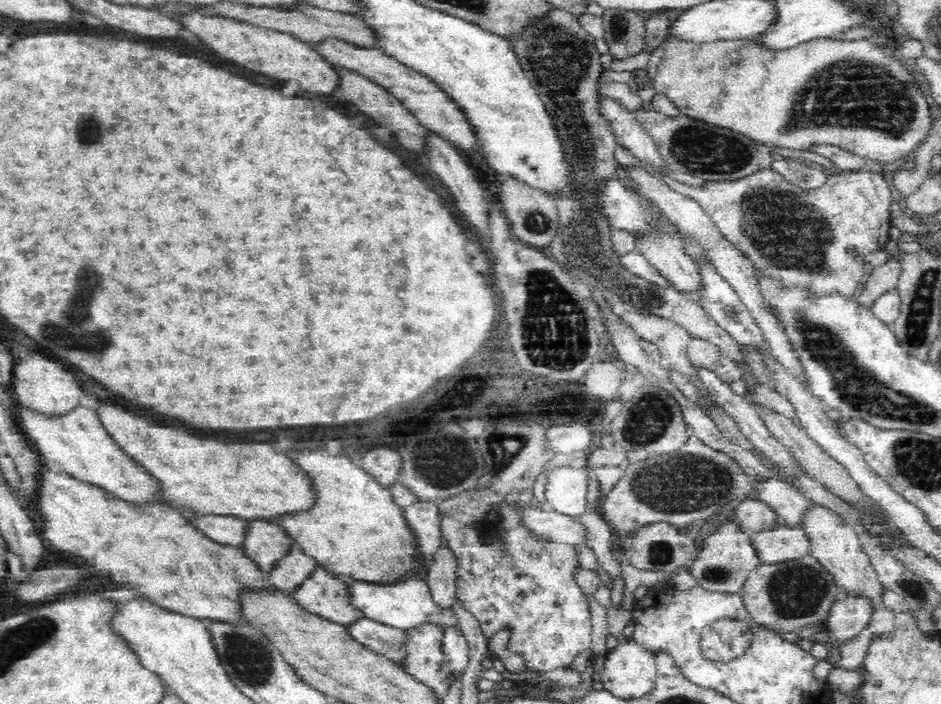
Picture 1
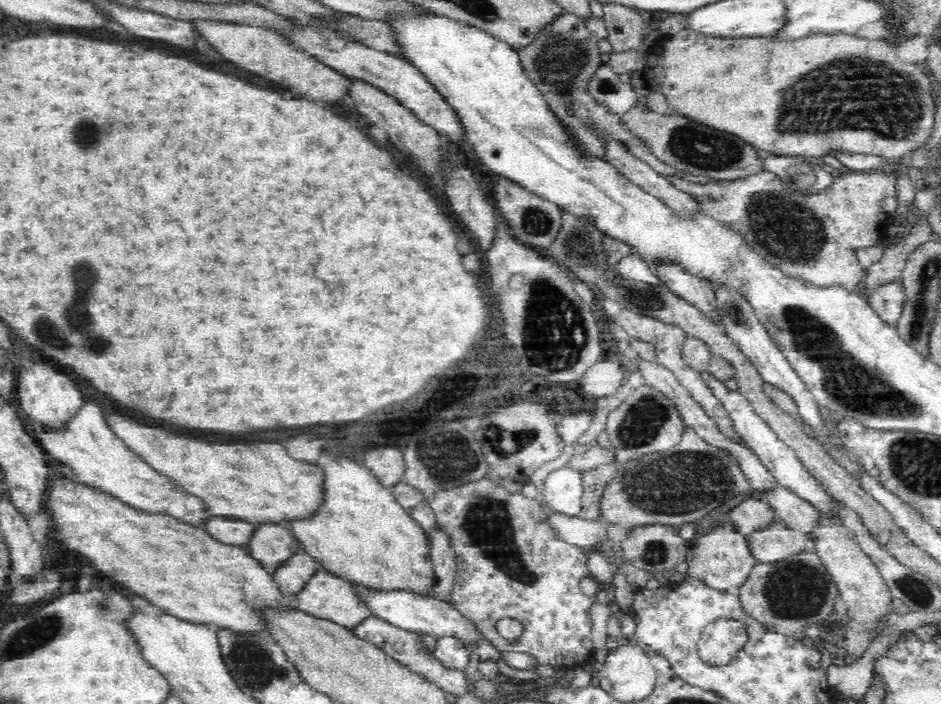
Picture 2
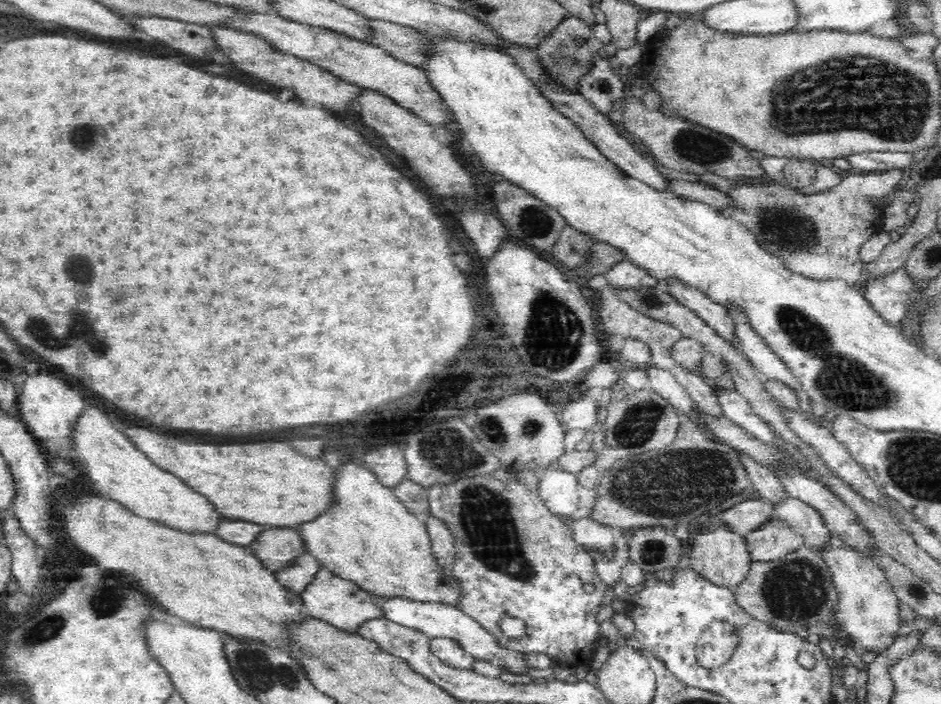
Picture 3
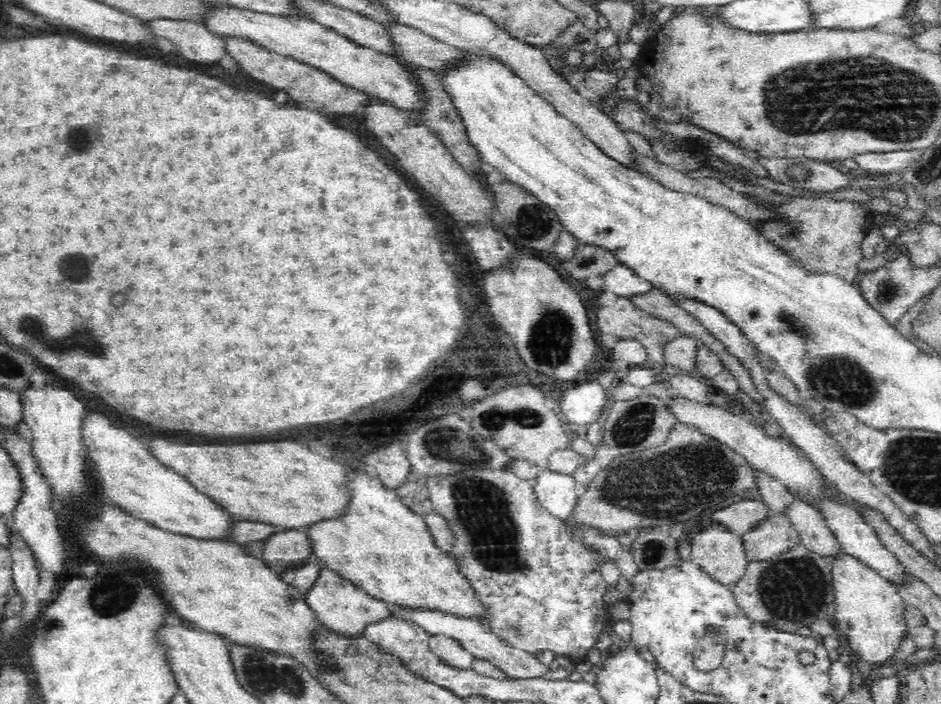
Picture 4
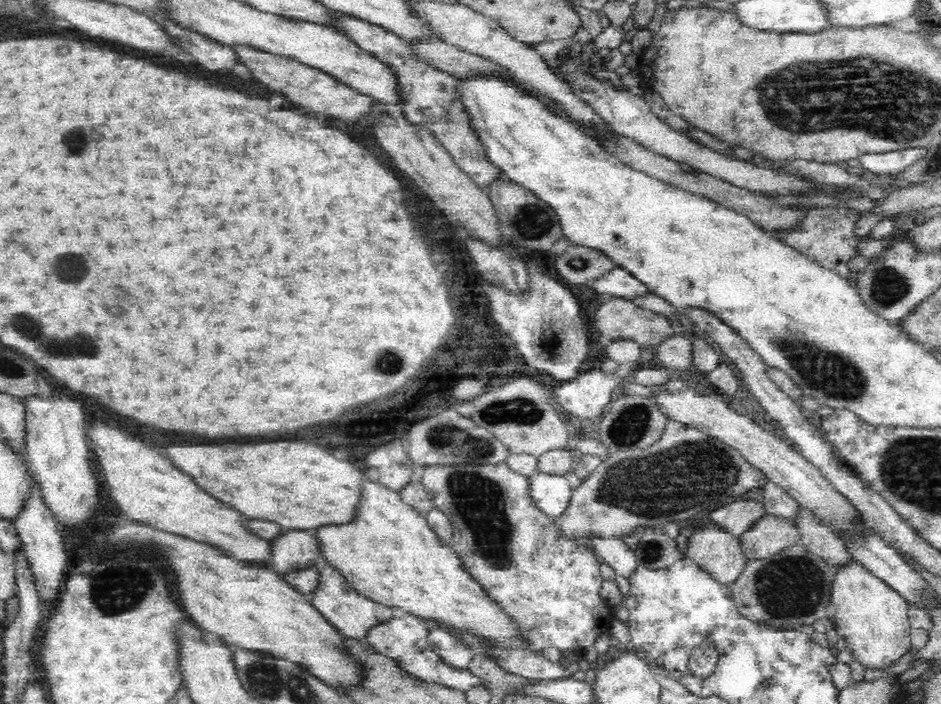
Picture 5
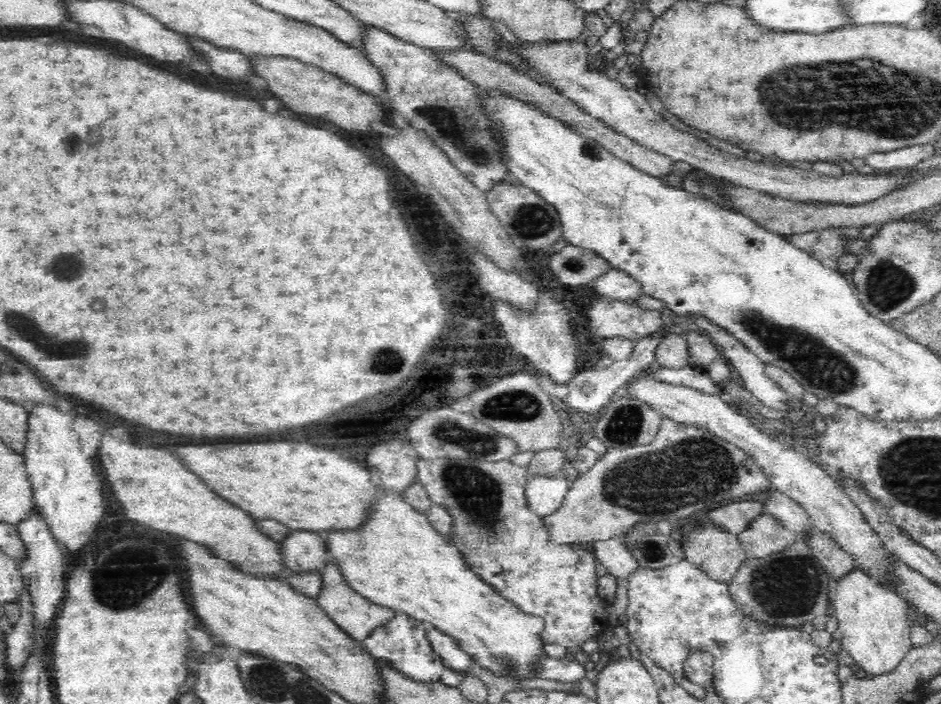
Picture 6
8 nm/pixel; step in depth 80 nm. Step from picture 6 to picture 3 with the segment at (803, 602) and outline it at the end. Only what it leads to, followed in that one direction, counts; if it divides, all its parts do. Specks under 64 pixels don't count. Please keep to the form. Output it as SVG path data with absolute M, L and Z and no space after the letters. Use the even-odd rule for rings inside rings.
M802 543L794 552L766 562L752 561L746 578L734 589L737 604L752 619L768 624L778 632L796 634L810 626L819 626L829 621L838 603L838 592L833 585L832 573L822 552Z

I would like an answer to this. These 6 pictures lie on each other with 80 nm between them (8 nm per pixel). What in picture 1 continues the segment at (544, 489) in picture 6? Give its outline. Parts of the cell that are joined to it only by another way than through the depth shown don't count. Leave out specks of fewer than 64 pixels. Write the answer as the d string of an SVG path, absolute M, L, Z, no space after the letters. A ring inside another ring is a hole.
M560 466L547 475L545 499L553 510L575 518L582 516L589 504L584 468L576 470L570 466Z

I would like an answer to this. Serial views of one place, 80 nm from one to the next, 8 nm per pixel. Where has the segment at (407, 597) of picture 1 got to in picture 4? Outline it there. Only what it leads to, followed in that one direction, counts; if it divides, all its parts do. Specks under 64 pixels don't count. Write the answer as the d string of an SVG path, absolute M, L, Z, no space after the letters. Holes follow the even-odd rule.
M400 608L402 613L394 614L396 618L405 618L405 620L412 620L418 622L429 634L445 634L454 638L460 645L464 647L476 659L489 661L500 671L506 673L510 679L534 679L546 676L553 666L548 666L544 662L540 662L540 658L526 651L526 649L514 648L508 645L502 638L495 636L485 626L470 621L468 619L460 619L460 616L442 615L438 612L424 612L424 611L410 611L410 609Z

